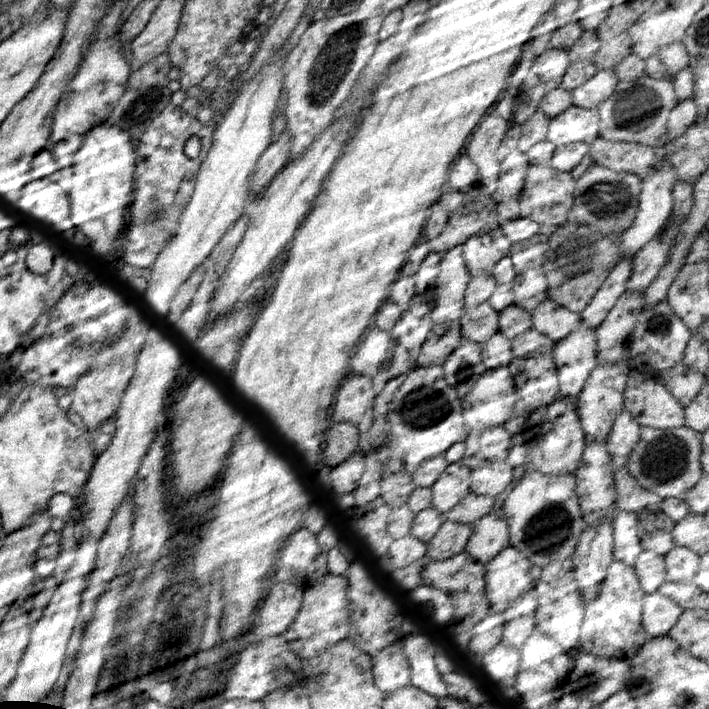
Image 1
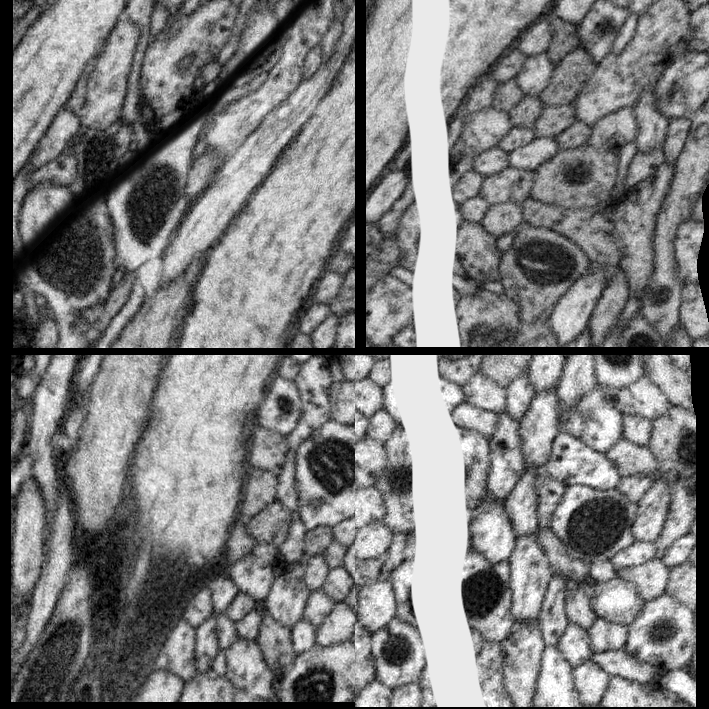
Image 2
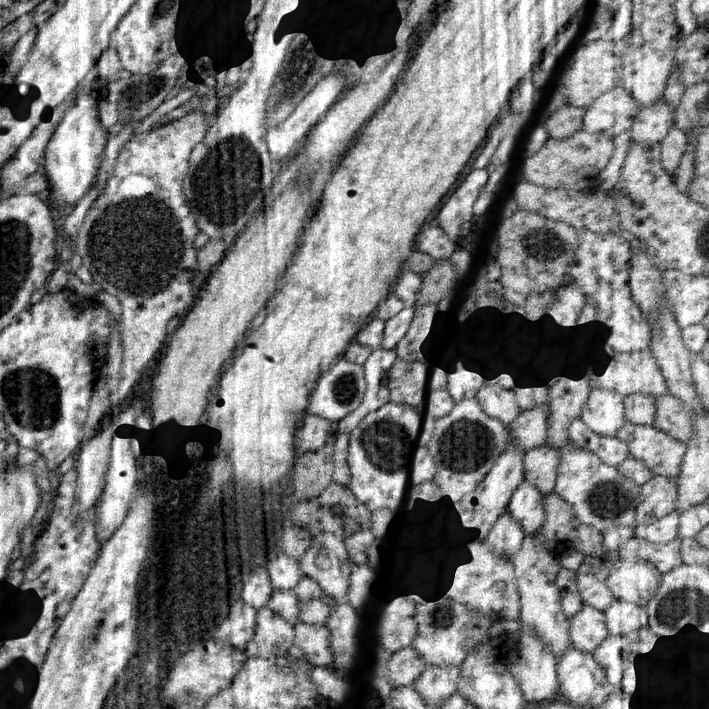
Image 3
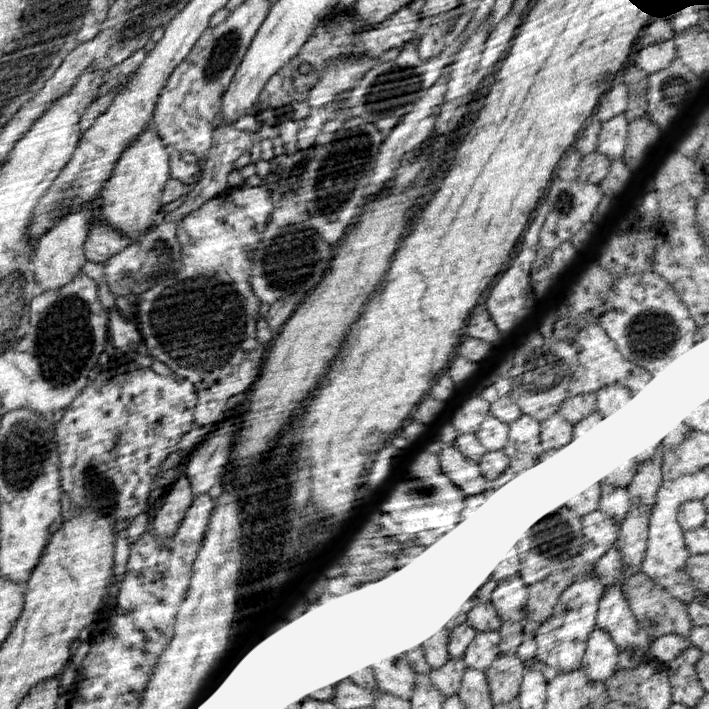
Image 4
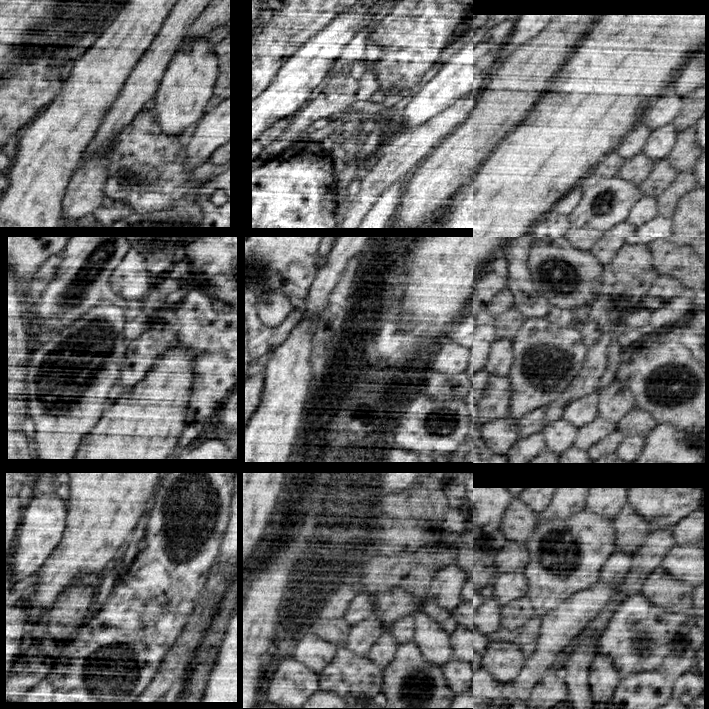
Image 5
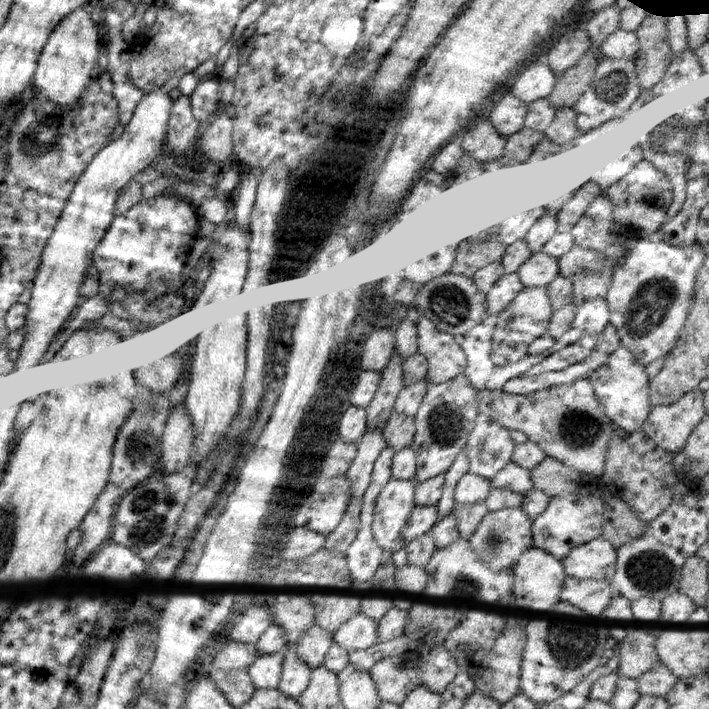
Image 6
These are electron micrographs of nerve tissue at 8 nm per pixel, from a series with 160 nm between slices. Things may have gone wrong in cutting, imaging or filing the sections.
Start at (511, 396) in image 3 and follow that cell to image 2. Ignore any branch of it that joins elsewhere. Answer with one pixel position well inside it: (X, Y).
(469, 418)

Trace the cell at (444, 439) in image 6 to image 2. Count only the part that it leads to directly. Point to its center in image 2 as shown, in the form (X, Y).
(391, 306)

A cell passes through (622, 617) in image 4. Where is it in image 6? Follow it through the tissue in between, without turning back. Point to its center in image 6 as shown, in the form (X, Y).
(565, 641)

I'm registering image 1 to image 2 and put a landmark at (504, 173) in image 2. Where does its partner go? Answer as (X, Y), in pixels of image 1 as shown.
(563, 115)

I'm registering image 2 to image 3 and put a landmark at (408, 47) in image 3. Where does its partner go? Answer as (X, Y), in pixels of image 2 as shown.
(334, 53)

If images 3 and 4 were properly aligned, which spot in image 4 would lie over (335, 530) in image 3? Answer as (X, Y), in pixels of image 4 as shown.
(352, 565)

